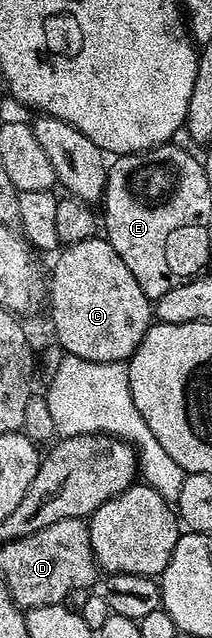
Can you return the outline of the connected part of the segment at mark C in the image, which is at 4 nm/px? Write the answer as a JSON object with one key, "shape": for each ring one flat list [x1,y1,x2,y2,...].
{"shape":[[101,235,83,239,83,243,64,246,56,257,53,277,51,273,47,281,47,313,49,309,53,316,53,333,58,343,65,348,64,352,68,356,88,361,128,362,139,347,143,335,154,324,155,309,151,299,143,295,143,287,135,283,135,275,131,275,127,263,119,259,115,247,111,247,111,243]]}

